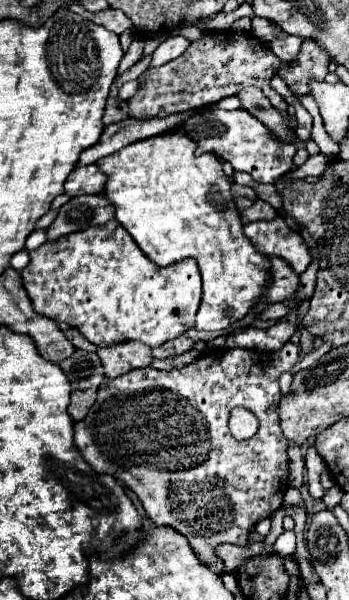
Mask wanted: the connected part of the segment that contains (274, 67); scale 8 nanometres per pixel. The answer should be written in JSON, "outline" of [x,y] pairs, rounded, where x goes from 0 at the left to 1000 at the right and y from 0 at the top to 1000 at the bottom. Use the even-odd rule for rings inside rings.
{"outline":[[[599,52],[570,68],[553,68],[542,82],[444,115],[421,115],[404,125],[404,142],[393,155],[364,168],[370,172],[370,195],[381,198],[433,198],[433,195],[484,195],[496,188],[524,188],[542,182],[593,178],[605,172],[628,172],[633,165],[650,165],[662,158],[679,158],[696,145],[731,142],[754,145],[771,138],[777,128],[805,128],[828,148],[862,162],[885,158],[880,142],[891,132],[926,135],[937,125],[943,92],[920,85],[903,72],[885,65],[868,68],[862,85],[845,102],[805,102],[771,78],[759,78],[736,62],[691,52]]]}

